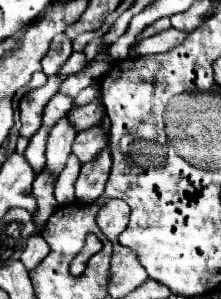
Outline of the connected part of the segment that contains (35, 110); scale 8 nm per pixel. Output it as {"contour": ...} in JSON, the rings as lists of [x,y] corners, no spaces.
{"contour":[[[48,76],[48,82],[36,90],[30,90],[22,96],[20,100],[20,120],[22,120],[22,130],[20,136],[32,138],[34,132],[40,128],[42,122],[42,110],[46,102],[58,92],[58,78]]]}

